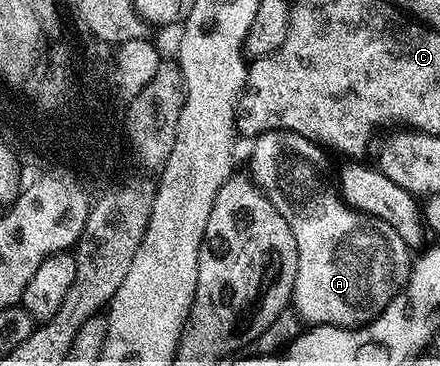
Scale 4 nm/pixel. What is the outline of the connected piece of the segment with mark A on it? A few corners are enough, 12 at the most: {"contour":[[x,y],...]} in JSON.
{"contour":[[254,135],[250,175],[297,244],[293,310],[311,326],[371,321],[408,246],[351,209],[299,154]]}

